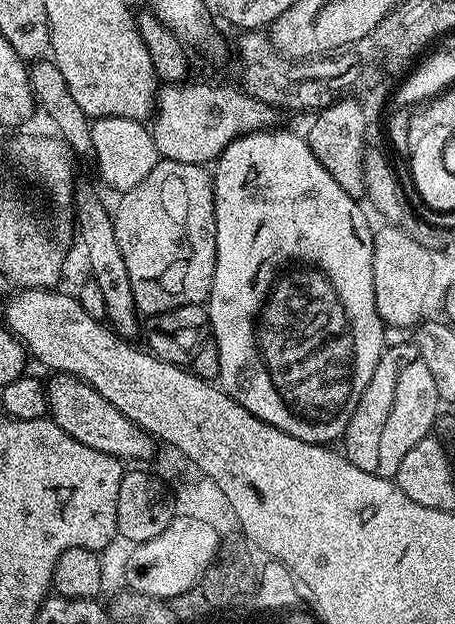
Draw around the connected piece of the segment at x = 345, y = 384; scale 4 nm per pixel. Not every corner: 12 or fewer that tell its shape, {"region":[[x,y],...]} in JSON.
{"region":[[301,133],[212,166],[217,381],[334,444],[380,364],[359,199]]}

